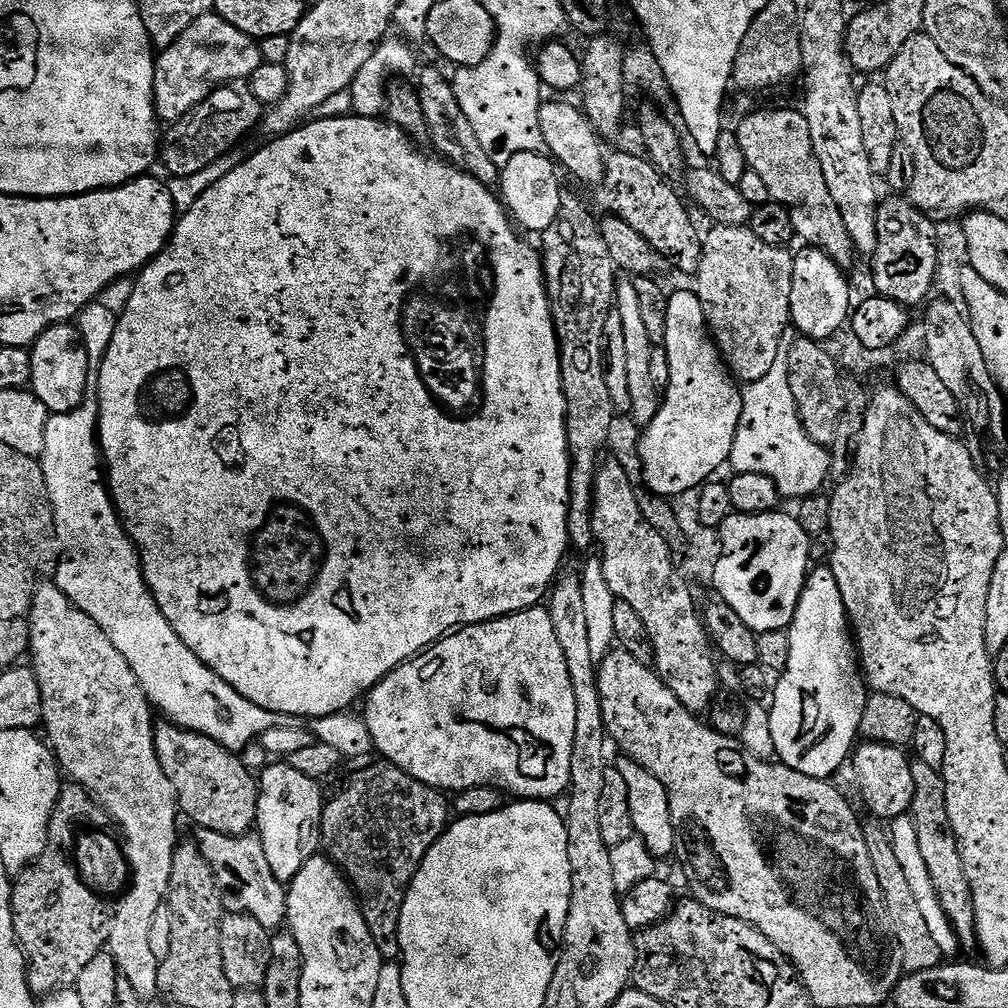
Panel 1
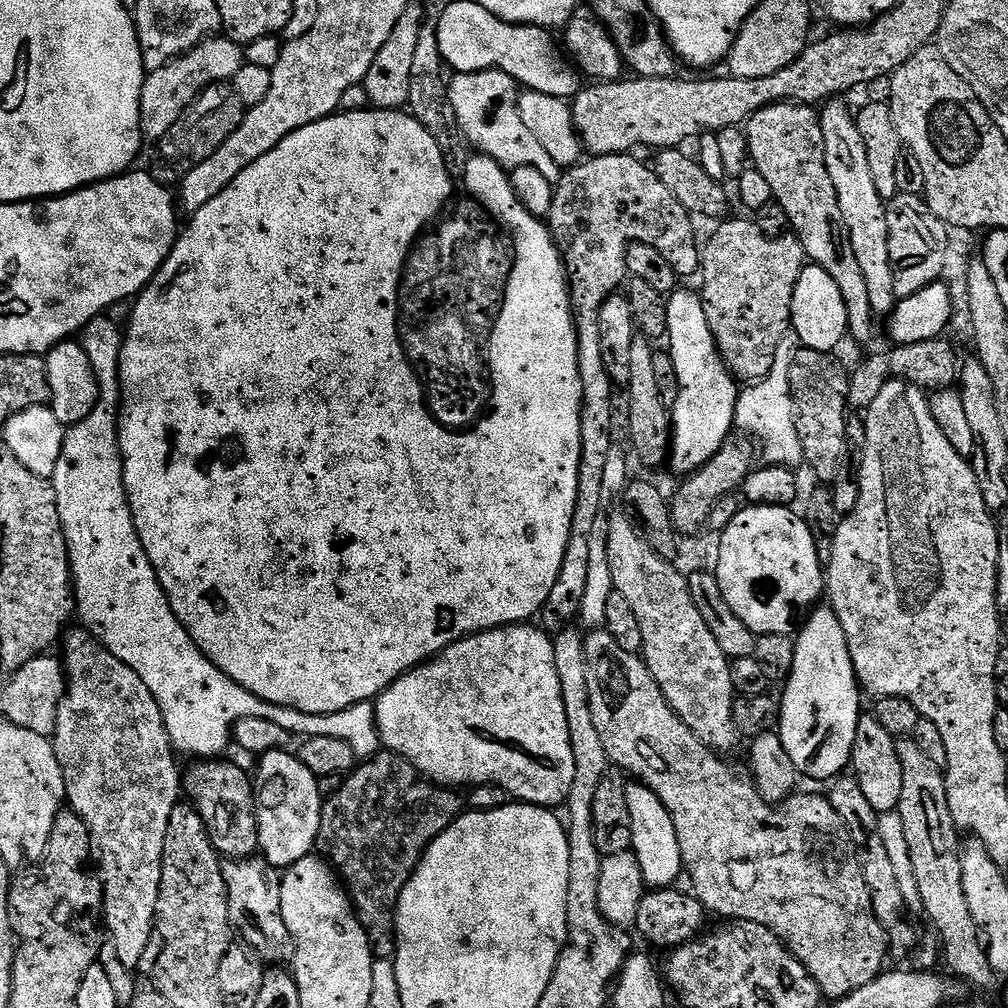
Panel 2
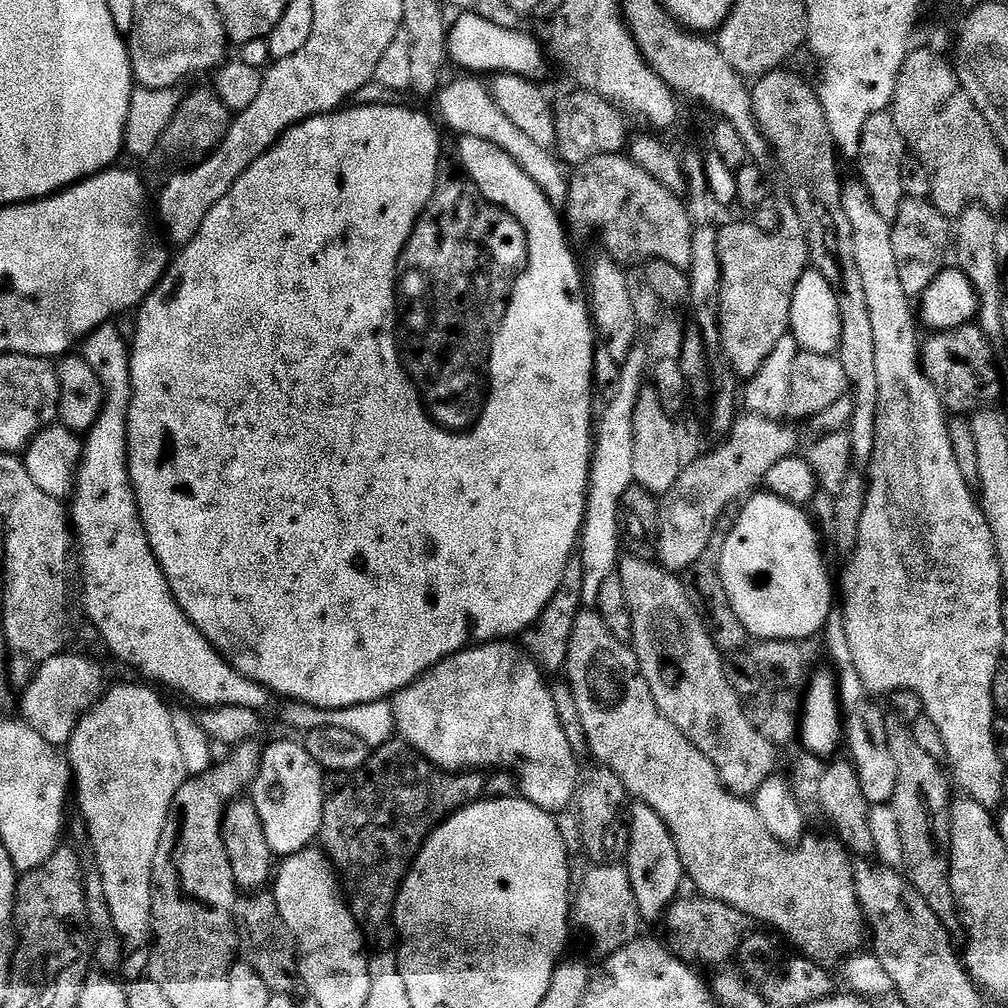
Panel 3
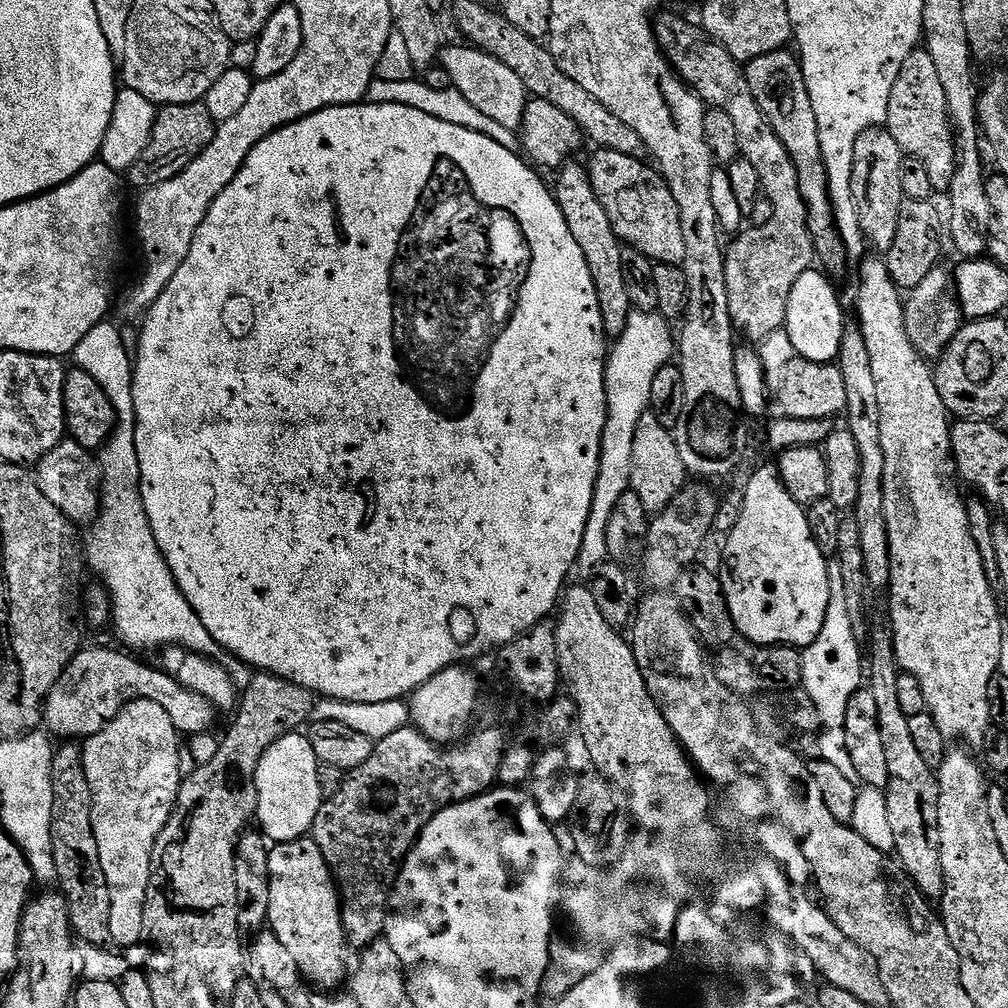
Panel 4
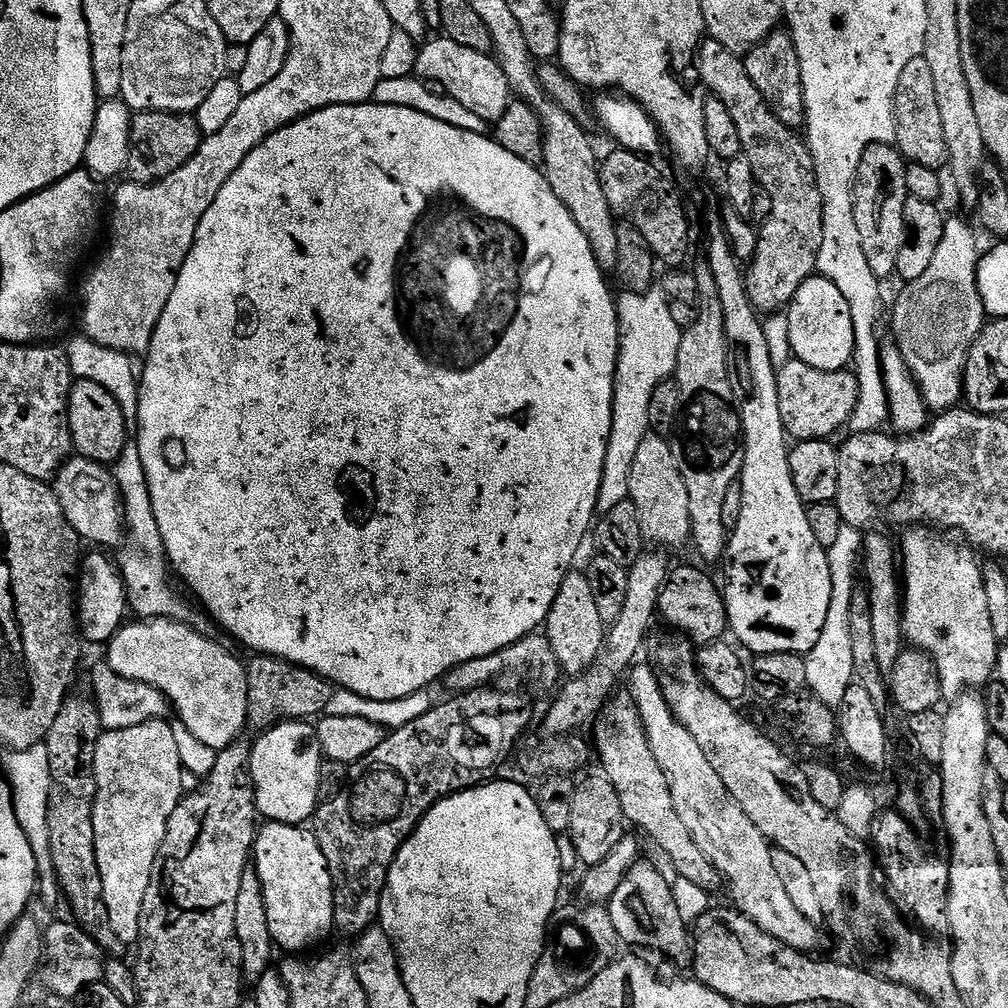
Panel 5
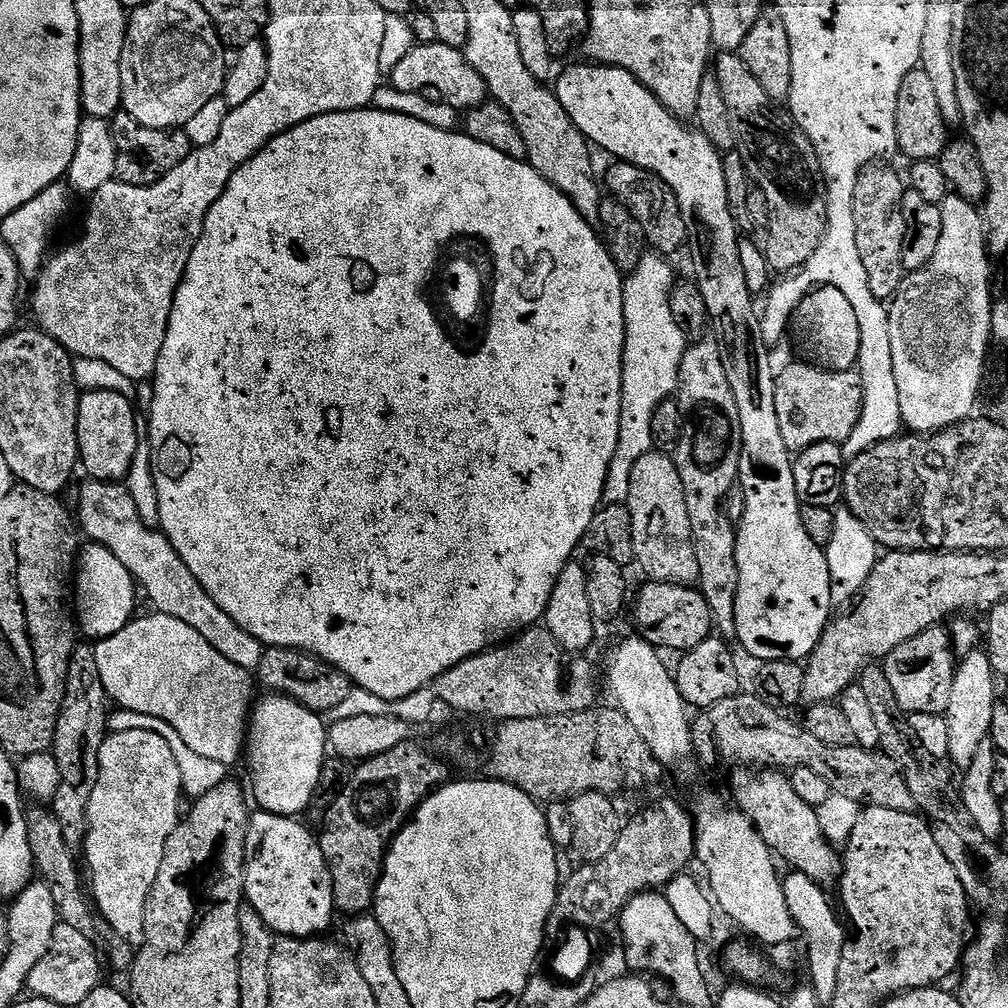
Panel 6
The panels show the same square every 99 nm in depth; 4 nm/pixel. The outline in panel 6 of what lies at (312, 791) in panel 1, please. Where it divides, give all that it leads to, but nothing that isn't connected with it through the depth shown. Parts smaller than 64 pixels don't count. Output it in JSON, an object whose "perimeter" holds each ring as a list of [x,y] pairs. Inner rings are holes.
{"perimeter":[[[264,694],[264,695],[268,695],[268,696],[264,696],[262,698],[260,696],[259,699],[255,701],[254,707],[251,709],[251,715],[248,722],[248,728],[247,728],[246,761],[248,760],[248,772],[250,775],[252,775],[252,792],[253,793],[251,792],[251,795],[254,797],[254,800],[255,800],[254,795],[256,795],[256,800],[258,803],[260,803],[257,805],[259,805],[259,807],[263,809],[263,811],[269,812],[270,814],[274,814],[275,816],[290,816],[290,817],[296,818],[301,815],[299,812],[304,812],[307,810],[308,807],[311,806],[312,799],[314,799],[316,796],[316,787],[318,787],[320,784],[320,775],[322,775],[324,772],[324,755],[326,754],[329,755],[329,752],[330,752],[330,749],[328,746],[328,729],[326,727],[326,720],[325,720],[325,717],[321,715],[321,713],[310,711],[310,709],[308,709],[306,706],[302,706],[298,701],[292,700],[291,698],[289,698],[289,696],[286,696],[283,694]]]}

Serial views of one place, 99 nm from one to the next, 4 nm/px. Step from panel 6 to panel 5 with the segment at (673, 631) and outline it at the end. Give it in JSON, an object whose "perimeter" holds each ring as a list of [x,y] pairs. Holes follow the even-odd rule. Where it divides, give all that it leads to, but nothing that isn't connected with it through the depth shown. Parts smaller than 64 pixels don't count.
{"perimeter":[[[673,567],[660,595],[659,619],[681,632],[693,645],[714,644],[725,639],[729,631],[728,611],[721,585],[716,584],[700,568]],[[701,568],[701,569],[700,569]],[[725,632],[725,636],[724,636]],[[689,636],[689,637],[688,637]]]}

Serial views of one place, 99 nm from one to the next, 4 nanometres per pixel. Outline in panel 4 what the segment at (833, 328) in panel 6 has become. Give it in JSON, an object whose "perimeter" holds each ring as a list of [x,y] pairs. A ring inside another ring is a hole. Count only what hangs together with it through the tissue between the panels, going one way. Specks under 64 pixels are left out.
{"perimeter":[[[810,270],[802,274],[802,278],[794,282],[794,290],[790,290],[784,328],[787,343],[792,345],[793,353],[801,360],[831,364],[840,359],[846,317],[844,308],[840,305],[840,296],[831,282],[833,283],[823,271]]]}

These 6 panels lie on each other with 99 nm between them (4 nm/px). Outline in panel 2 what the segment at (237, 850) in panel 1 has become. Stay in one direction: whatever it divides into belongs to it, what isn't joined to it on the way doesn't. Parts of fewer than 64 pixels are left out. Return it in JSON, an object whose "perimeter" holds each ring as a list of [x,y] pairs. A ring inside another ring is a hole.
{"perimeter":[[[257,854],[229,859],[224,864],[224,877],[228,887],[228,909],[233,929],[239,935],[241,932],[248,947],[255,948],[265,961],[291,961],[296,955],[296,943],[292,940],[290,930],[286,930],[286,922],[282,922],[281,869],[274,867],[263,855]]]}

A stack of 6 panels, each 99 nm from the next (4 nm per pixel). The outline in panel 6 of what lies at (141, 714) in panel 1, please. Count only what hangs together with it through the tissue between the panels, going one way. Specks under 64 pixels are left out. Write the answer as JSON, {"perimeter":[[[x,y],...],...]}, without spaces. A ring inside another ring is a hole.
{"perimeter":[[[150,730],[109,734],[102,742],[98,766],[98,786],[94,786],[94,794],[90,794],[88,831],[82,845],[84,856],[88,859],[88,872],[92,875],[90,896],[104,924],[111,931],[122,934],[126,942],[139,946],[146,940],[146,906],[154,878],[158,878],[158,870],[162,870],[166,842],[182,819],[182,770],[178,770],[178,758],[174,758],[174,750],[170,750],[166,738]]]}

